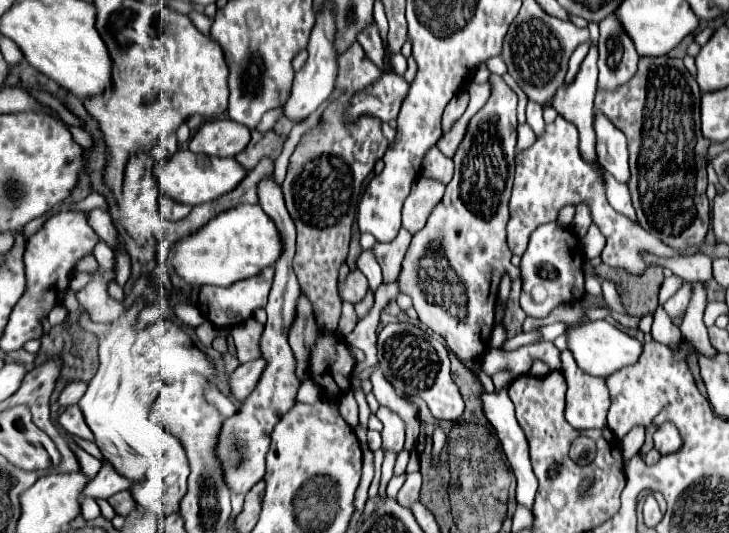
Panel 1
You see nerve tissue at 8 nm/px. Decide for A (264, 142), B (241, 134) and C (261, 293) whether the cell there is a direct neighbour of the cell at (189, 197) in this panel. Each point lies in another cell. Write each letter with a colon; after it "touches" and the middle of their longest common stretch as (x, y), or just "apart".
A: touches (241, 164)
B: touches (209, 154)
C: apart

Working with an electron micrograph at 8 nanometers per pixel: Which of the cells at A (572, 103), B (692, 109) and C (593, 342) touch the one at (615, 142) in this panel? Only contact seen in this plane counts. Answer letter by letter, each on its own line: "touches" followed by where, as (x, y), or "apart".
A: touches (595, 137)
B: touches (625, 135)
C: apart

